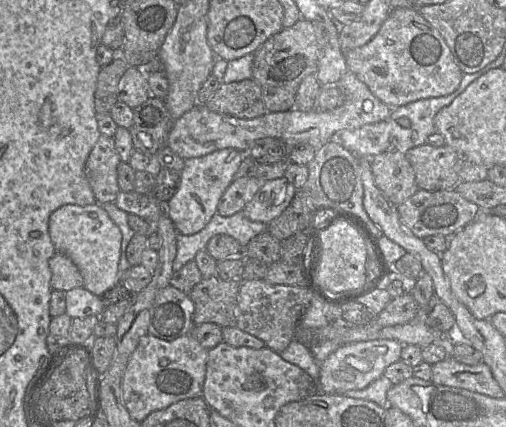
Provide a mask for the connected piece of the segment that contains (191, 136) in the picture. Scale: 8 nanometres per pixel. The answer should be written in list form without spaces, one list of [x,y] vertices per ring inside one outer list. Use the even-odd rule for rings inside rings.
[[[351,71],[344,72],[335,85],[342,90],[344,102],[331,111],[300,111],[292,108],[283,112],[265,112],[253,119],[240,119],[213,112],[205,105],[196,105],[173,122],[165,146],[183,159],[201,157],[225,148],[247,152],[255,141],[266,137],[280,139],[288,146],[308,143],[319,147],[332,140],[341,130],[356,129],[389,118],[392,108],[375,97]]]

